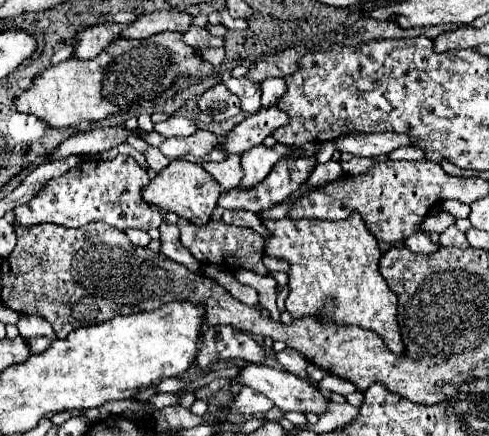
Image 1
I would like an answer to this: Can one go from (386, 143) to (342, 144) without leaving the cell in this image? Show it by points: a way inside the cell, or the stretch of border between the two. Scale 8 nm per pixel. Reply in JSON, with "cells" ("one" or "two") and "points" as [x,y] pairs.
{"cells":"one","points":[[384,141],[361,141]]}

